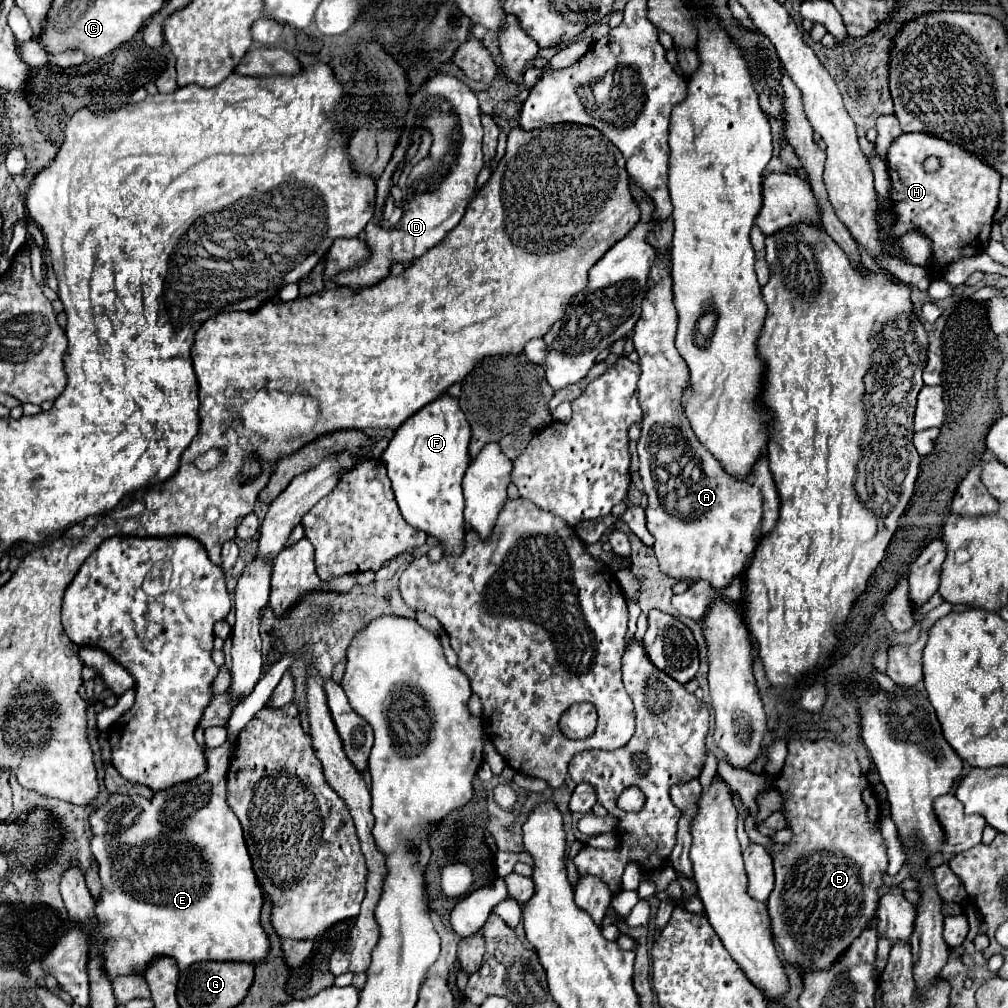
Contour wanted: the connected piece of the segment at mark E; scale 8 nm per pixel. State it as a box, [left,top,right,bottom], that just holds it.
[41,742,269,1006]

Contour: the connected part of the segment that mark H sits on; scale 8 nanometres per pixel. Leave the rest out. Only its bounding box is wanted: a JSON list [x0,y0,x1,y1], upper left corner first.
[887,132,1001,272]

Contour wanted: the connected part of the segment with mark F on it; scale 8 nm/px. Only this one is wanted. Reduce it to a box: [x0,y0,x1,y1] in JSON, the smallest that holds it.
[381,394,471,554]

